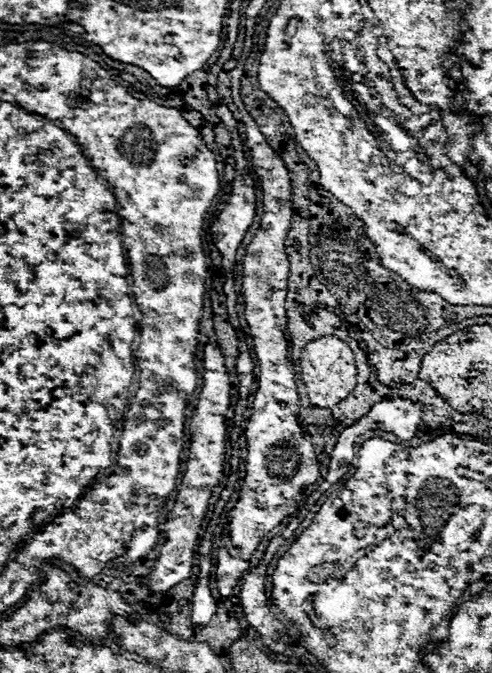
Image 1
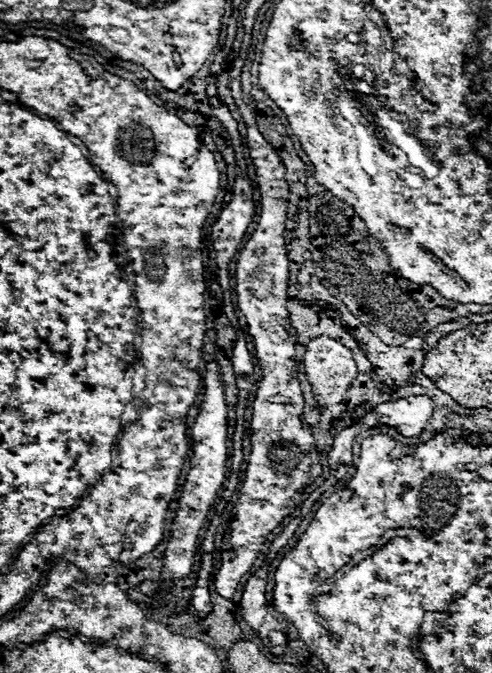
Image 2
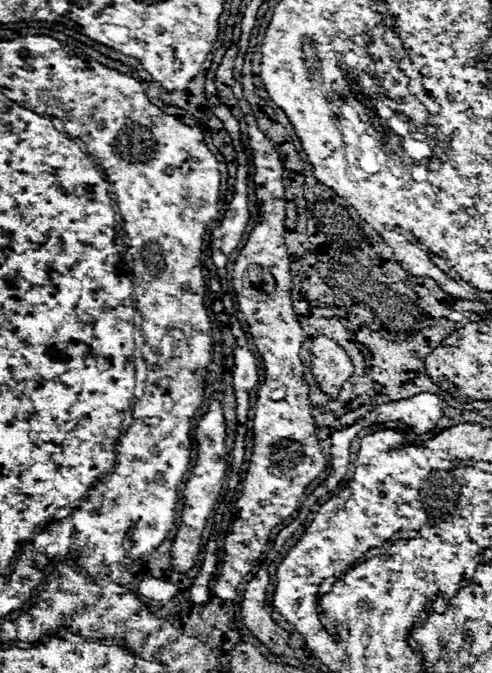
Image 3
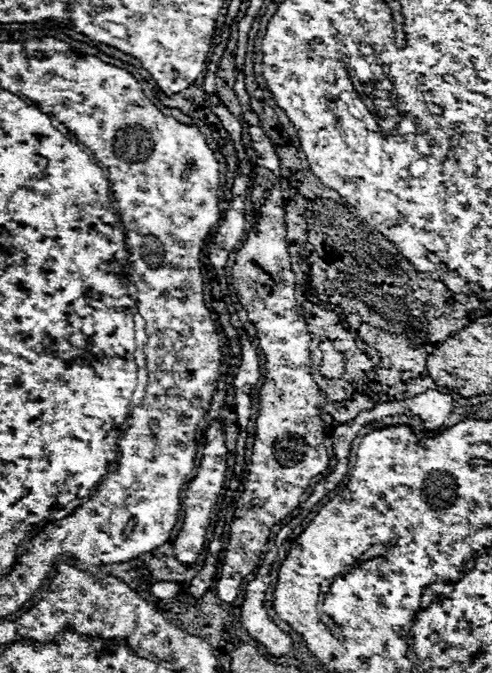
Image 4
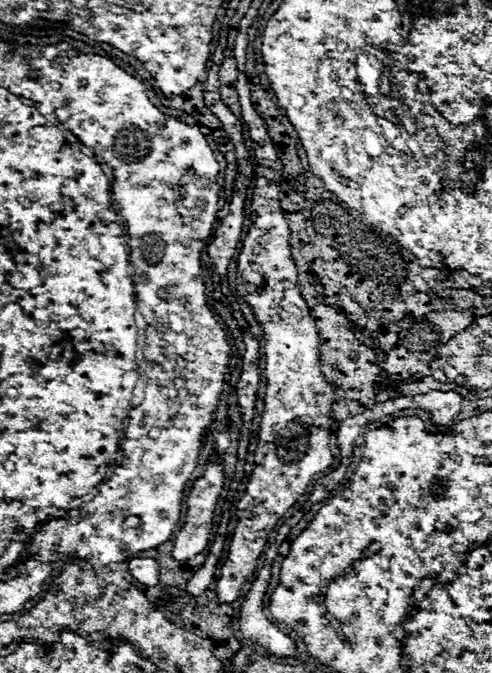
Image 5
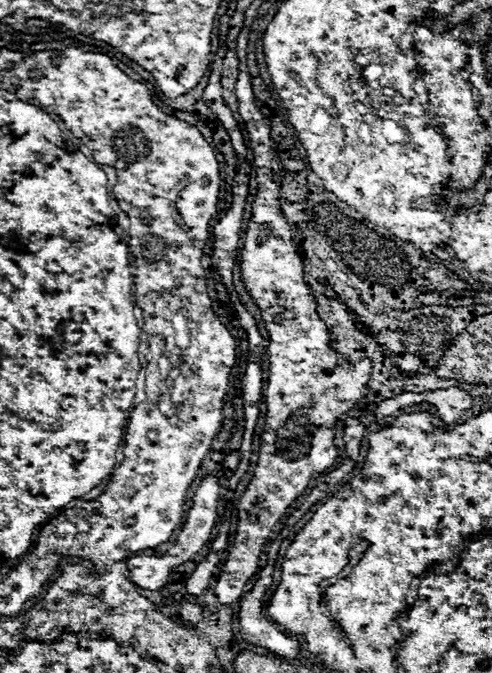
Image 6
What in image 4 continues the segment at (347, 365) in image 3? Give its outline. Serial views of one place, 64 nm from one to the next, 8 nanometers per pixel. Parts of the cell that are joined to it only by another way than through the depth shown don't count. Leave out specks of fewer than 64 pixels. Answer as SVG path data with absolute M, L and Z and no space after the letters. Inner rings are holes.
M322 338L320 342L322 350L322 364L318 366L320 374L330 380L340 380L344 376L344 356L334 348L334 344L328 338Z

